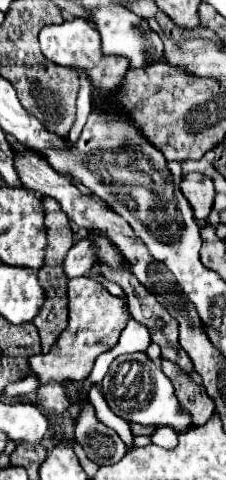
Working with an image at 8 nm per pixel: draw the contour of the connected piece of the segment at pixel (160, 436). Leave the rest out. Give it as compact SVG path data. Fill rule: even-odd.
M161 427L159 431L155 431L155 433L151 435L151 439L153 439L155 445L159 445L159 447L163 447L163 449L173 449L173 447L177 447L177 435L175 435L173 431L169 431L169 427Z

